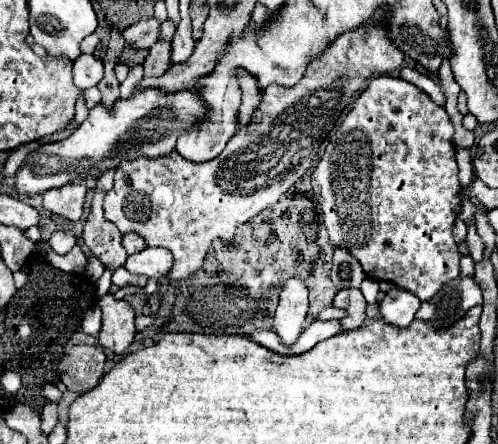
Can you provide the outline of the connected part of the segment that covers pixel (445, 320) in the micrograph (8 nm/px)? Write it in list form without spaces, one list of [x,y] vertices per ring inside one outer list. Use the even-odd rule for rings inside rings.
[[[456,277],[448,281],[430,301],[420,305],[416,319],[432,323],[434,329],[448,329],[476,305],[482,305],[482,291],[476,281],[472,277]]]

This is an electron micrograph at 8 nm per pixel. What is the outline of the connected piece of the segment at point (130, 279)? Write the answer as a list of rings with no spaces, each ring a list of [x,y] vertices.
[[[118,267],[118,269],[114,271],[114,275],[112,275],[112,283],[118,285],[118,287],[124,287],[124,285],[128,285],[128,283],[132,283],[132,285],[136,285],[136,287],[144,287],[144,285],[146,285],[146,279],[144,279],[144,277],[130,275],[124,267]]]

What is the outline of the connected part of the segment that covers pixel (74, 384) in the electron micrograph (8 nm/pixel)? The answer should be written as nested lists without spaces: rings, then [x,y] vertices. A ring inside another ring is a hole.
[[[76,345],[58,365],[58,377],[68,391],[84,393],[98,385],[104,375],[106,355],[100,345]]]

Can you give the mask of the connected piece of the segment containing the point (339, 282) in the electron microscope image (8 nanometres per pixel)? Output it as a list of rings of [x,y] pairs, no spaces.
[[[344,249],[334,251],[332,261],[332,281],[338,289],[346,287],[360,287],[360,283],[366,279],[360,263]]]

